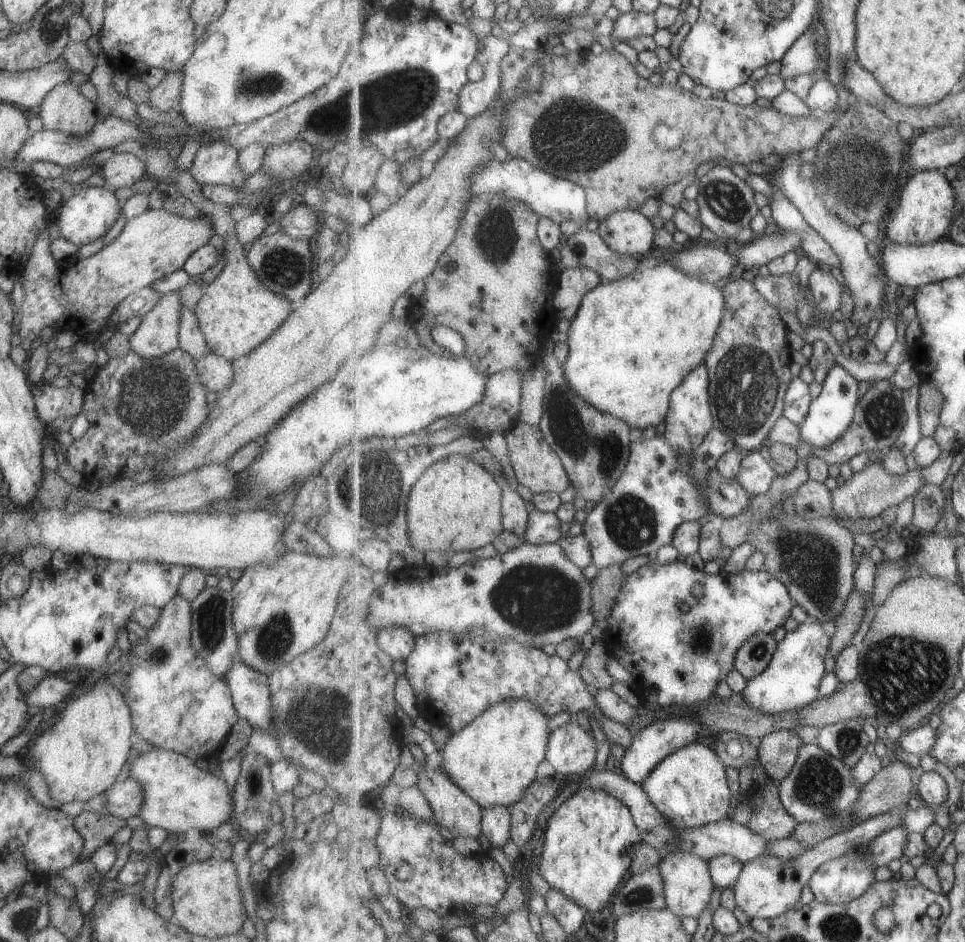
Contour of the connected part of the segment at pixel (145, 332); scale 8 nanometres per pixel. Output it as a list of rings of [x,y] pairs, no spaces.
[[[179,290],[161,295],[155,307],[141,318],[138,330],[129,336],[131,349],[143,359],[155,359],[178,348],[183,308]]]

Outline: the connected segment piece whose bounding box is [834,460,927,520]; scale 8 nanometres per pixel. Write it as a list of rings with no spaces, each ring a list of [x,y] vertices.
[[[883,460],[871,463],[861,473],[854,473],[853,477],[841,487],[834,490],[835,509],[842,520],[855,520],[856,518],[876,518],[884,514],[884,510],[892,506],[900,506],[904,500],[912,499],[917,492],[927,483],[923,477],[923,468],[910,471],[908,475],[891,475],[885,467]]]

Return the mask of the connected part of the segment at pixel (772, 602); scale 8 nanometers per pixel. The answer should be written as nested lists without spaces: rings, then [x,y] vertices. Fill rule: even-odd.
[[[675,560],[664,565],[659,565],[658,562],[648,563],[627,578],[624,594],[621,594],[620,602],[611,614],[614,618],[614,622],[609,625],[612,626],[612,642],[614,634],[619,631],[619,643],[615,644],[612,656],[618,658],[637,679],[644,682],[644,686],[648,688],[644,690],[646,704],[664,707],[713,702],[718,696],[716,690],[720,682],[727,680],[737,668],[739,650],[744,644],[760,633],[773,635],[792,618],[796,603],[788,586],[766,568],[756,572],[744,570],[739,574],[722,568],[718,574],[711,575],[704,569],[688,566],[686,561]],[[698,582],[704,585],[701,598],[692,594],[692,586]]]

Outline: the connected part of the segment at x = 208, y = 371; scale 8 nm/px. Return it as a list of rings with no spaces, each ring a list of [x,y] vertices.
[[[210,353],[195,363],[200,380],[206,385],[207,390],[221,393],[232,386],[235,370],[227,358]]]

